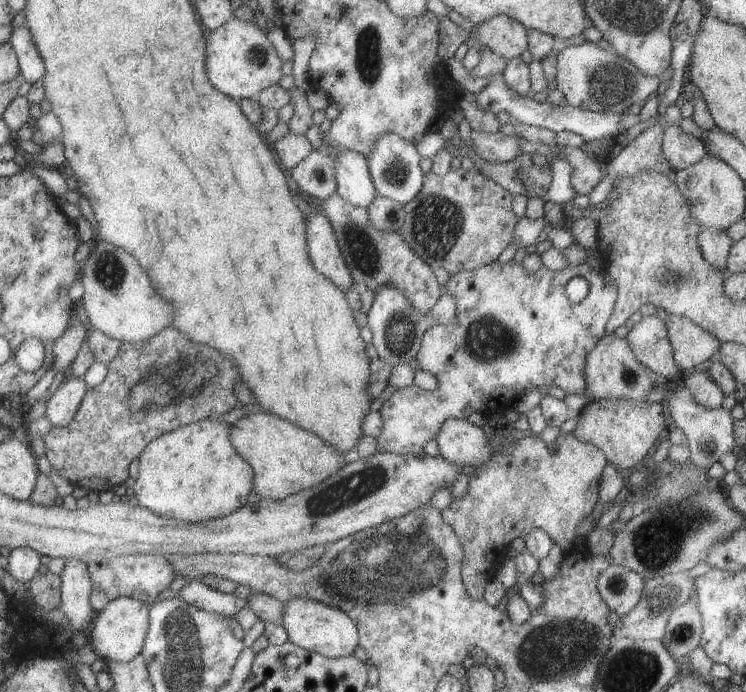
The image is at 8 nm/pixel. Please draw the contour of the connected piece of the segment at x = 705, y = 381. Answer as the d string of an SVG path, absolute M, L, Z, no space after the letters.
M705 367L704 371L705 372L694 372L692 368L692 370L686 372L686 388L700 405L710 409L722 407L725 395L714 383L714 380L712 380Z

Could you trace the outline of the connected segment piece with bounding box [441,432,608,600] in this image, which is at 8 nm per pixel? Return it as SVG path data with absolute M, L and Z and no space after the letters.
M526 433L519 435L513 443L510 443L505 449L502 449L497 455L494 455L489 463L483 466L475 467L468 471L470 475L470 482L468 492L462 498L454 498L448 510L441 512L441 516L444 516L444 521L454 530L454 533L458 536L460 543L464 550L464 559L461 569L461 578L466 588L467 594L475 600L481 600L484 597L486 586L497 577L498 570L502 568L506 562L507 555L504 553L512 545L512 542L516 538L528 537L531 533L534 533L537 529L541 529L546 532L547 536L553 541L554 545L557 545L562 550L572 550L576 537L576 531L578 526L587 519L599 501L599 485L604 473L607 468L607 459L602 450L594 447L592 444L587 444L578 440L573 433L560 433L558 439L554 444L548 446L544 440L538 435Z

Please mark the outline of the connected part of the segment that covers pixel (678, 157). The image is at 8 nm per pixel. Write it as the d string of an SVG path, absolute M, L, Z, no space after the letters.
M667 124L663 135L663 156L674 170L697 164L706 154L705 144L698 137L682 132L680 125Z

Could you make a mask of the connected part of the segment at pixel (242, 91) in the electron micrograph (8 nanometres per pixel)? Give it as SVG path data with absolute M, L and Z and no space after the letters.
M232 18L206 38L206 66L210 82L226 96L236 100L253 99L266 88L279 83L282 79L283 62L266 33L262 32L256 22L242 22Z

